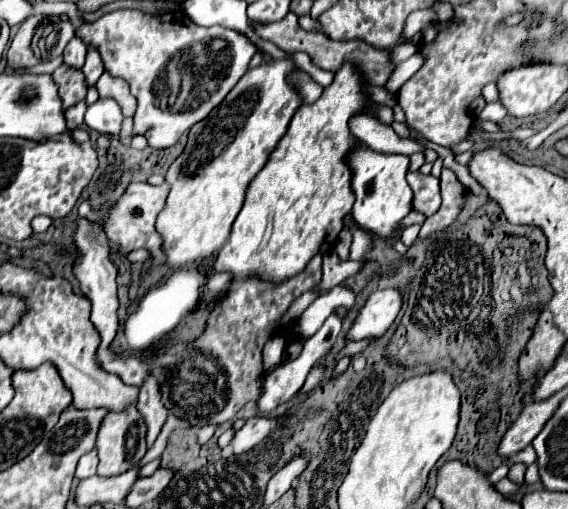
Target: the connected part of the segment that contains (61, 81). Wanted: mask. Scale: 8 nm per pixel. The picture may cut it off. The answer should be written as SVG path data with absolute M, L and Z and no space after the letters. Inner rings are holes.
M72 65L58 67L52 77L60 85L60 95L64 97L64 109L84 99L84 73L82 69L72 69Z

